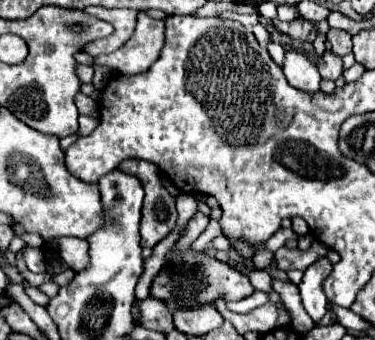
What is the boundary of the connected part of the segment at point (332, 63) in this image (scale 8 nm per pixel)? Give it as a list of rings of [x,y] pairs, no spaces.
[[[325,51],[325,55],[317,63],[317,69],[319,69],[319,73],[321,73],[323,79],[335,81],[343,73],[343,63],[341,63],[339,57],[335,57],[329,51]]]

